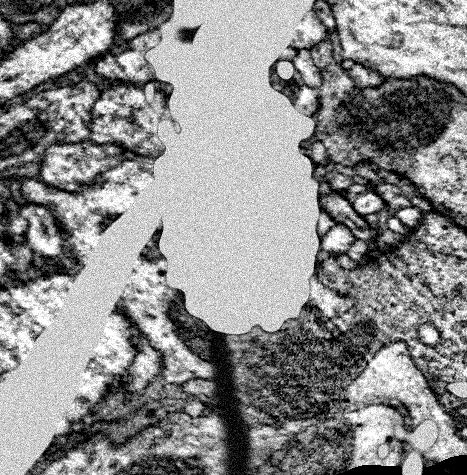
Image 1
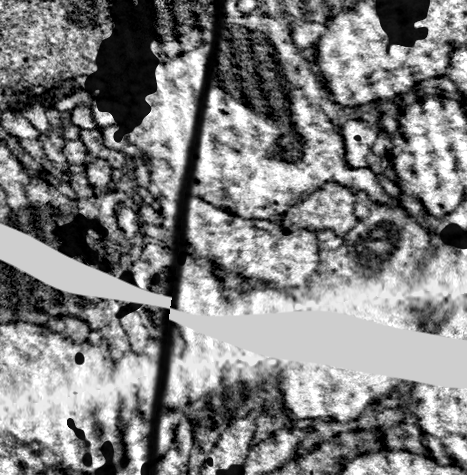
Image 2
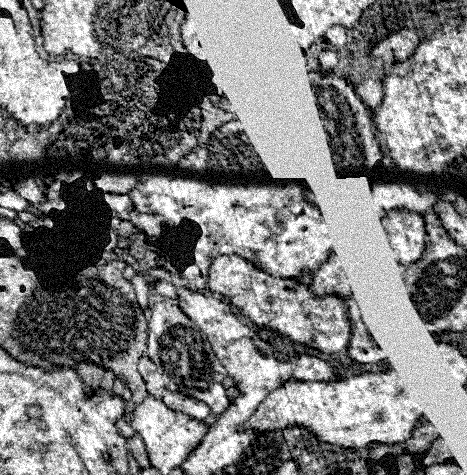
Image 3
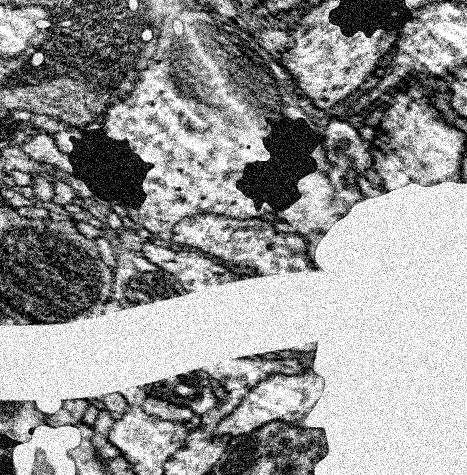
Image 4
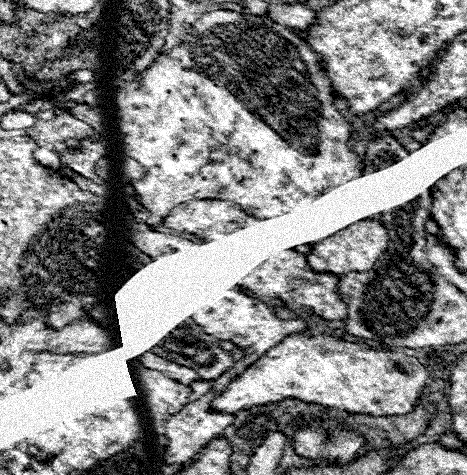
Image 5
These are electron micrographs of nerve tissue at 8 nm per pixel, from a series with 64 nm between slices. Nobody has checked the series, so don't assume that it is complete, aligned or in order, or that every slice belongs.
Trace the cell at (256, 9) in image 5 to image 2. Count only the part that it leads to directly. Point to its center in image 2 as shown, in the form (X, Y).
(246, 5)

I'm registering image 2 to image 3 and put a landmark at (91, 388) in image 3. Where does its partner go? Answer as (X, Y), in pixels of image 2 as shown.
(61, 352)

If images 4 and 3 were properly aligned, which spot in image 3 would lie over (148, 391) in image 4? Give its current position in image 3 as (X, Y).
(167, 379)

